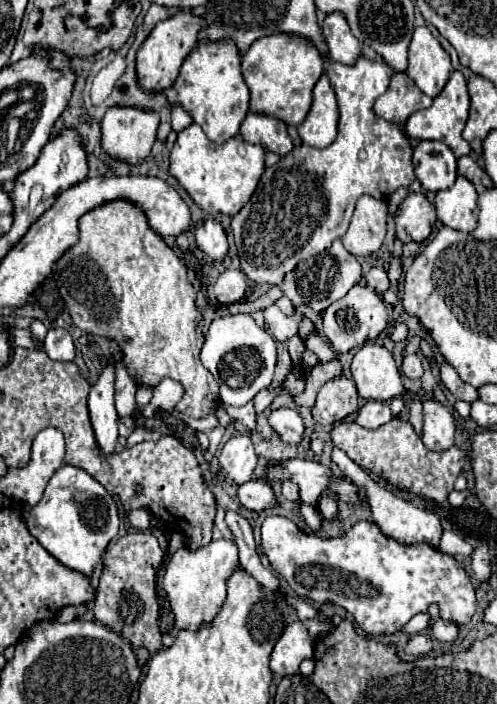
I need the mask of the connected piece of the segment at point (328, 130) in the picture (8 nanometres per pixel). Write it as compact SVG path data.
M324 74L314 86L314 102L306 120L298 126L298 134L304 144L314 148L326 148L336 138L336 126L338 126L336 94Z

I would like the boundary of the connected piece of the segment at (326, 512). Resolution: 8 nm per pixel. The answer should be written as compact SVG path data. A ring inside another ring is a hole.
M322 498L320 500L320 512L322 512L322 516L324 518L332 518L332 516L336 516L336 512L338 512L338 508L336 508L336 500L334 498Z

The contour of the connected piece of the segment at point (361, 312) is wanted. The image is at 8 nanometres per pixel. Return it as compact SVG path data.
M354 286L344 298L330 304L322 314L322 334L336 354L346 354L352 348L360 348L366 342L376 340L386 326L388 326L388 312L382 304L382 298L368 286Z

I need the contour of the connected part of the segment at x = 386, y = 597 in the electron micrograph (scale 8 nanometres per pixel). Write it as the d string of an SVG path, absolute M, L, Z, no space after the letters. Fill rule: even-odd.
M268 516L262 524L262 552L268 556L272 568L284 576L296 596L324 606L342 606L368 636L382 636L398 632L410 618L420 612L428 612L430 604L438 604L440 618L454 622L460 628L468 626L476 612L476 592L464 564L440 552L430 544L400 544L390 536L384 536L374 522L356 522L346 534L334 538L320 538L316 534L302 532L292 520L284 516Z

